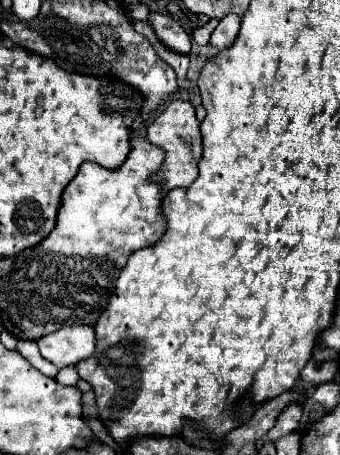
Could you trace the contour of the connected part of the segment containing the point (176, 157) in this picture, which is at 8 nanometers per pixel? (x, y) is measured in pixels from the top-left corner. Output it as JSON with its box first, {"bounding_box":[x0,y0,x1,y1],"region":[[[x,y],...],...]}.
{"bounding_box":[146,100,202,190],"region":[[[184,100],[170,102],[170,106],[148,126],[146,138],[166,150],[164,164],[160,172],[154,176],[156,180],[164,180],[164,190],[172,190],[176,186],[186,188],[198,178],[198,160],[202,156],[202,136],[200,136],[200,122],[190,102],[184,102]]]}

